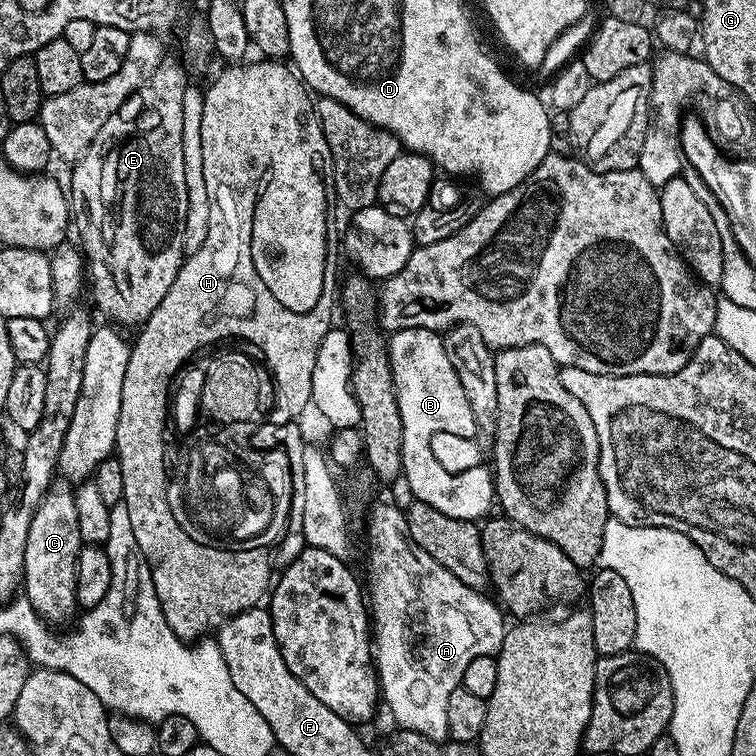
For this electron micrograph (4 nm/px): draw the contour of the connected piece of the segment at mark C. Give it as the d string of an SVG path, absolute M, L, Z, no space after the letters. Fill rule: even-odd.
M64 482L53 483L44 493L42 502L34 514L34 522L30 522L22 585L23 595L34 606L37 615L47 620L49 625L64 626L56 624L64 624L72 615L77 615L76 567L81 547L78 508L75 506L73 489Z

